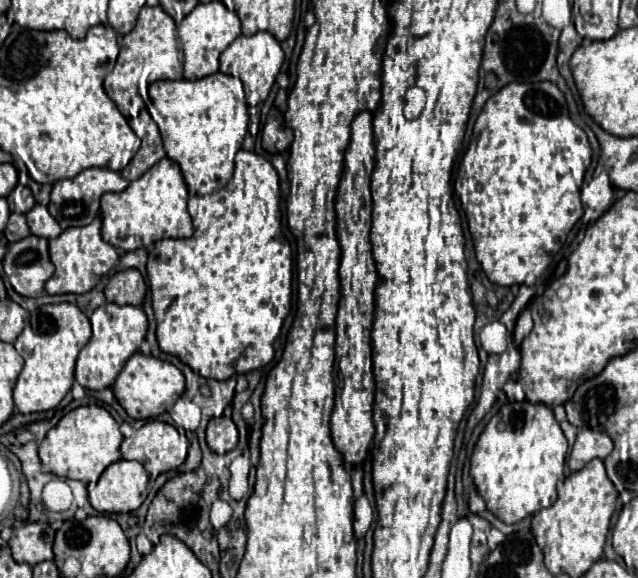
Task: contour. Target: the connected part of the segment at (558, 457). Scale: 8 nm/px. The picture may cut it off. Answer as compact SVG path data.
M528 401L508 403L500 407L500 411L484 427L470 459L470 475L474 479L478 495L486 503L486 509L492 511L504 523L518 523L534 515L536 511L550 507L556 501L556 483L564 471L566 453L568 453L568 441L548 405L544 403L534 405Z

